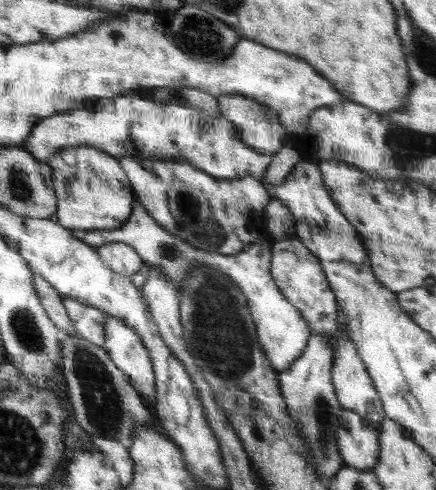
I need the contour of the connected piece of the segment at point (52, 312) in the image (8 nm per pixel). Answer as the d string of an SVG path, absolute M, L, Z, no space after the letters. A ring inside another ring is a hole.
M35 274L35 288L51 321L64 332L65 336L76 334L64 303L62 303L61 294L40 274Z

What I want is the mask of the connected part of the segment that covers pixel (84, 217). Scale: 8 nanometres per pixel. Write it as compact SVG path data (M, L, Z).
M94 146L63 149L47 160L57 196L57 223L68 230L110 230L122 227L134 212L134 188L116 156Z

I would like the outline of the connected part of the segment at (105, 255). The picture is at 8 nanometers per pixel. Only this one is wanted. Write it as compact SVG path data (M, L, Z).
M111 242L108 245L96 247L96 250L100 258L118 274L132 276L144 267L142 257L134 247L125 242Z

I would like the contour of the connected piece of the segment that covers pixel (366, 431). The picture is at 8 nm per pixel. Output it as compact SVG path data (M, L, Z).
M341 408L338 412L338 424L335 432L336 445L345 467L372 470L378 463L379 429L369 426L369 424L370 422L351 410Z

